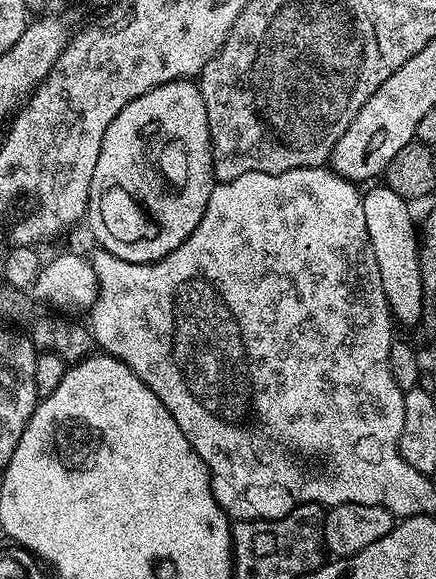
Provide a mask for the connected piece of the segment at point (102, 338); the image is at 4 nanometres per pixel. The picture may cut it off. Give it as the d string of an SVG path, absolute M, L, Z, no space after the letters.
M328 166L300 167L283 173L248 171L243 173L243 177L235 177L231 181L217 183L214 186L211 197L207 201L207 209L203 209L203 217L199 221L199 225L195 225L191 237L187 237L187 241L183 241L183 245L179 245L179 249L167 253L167 257L154 263L128 263L100 249L94 250L94 252L94 255L91 255L91 262L97 278L98 291L97 300L94 301L93 308L87 315L87 326L93 332L94 344L104 354L123 361L123 365L127 365L127 369L131 369L135 373L135 377L139 377L139 381L143 381L143 385L147 385L147 389L151 389L151 393L155 393L155 397L159 397L159 401L163 401L163 405L167 405L167 413L171 413L171 417L175 417L175 425L179 425L179 429L183 429L183 437L187 437L187 441L191 441L195 453L199 453L199 457L207 465L209 488L213 490L215 501L224 509L230 520L278 519L291 513L291 509L295 509L301 503L319 503L326 509L338 507L344 503L375 505L377 507L377 469L379 469L379 463L383 459L391 459L391 453L399 451L399 433L403 431L403 397L405 391L395 381L395 377L391 377L389 354L391 353L391 345L395 341L395 335L393 335L395 320L389 310L387 297L383 293L383 281L379 277L379 265L375 261L375 253L371 249L371 237L367 233L367 217L363 217L363 195L358 184L350 183L349 180L339 177Z

